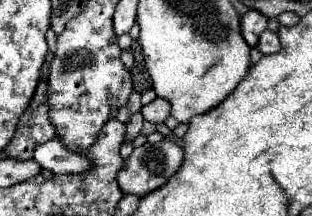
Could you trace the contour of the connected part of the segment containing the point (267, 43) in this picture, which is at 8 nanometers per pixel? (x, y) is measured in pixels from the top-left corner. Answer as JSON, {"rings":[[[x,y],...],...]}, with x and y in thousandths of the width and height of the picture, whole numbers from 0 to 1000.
{"rings":[[[843,144],[837,171],[830,171],[830,199],[824,199],[824,227],[830,227],[843,255],[888,245],[888,236],[901,227],[901,199],[894,199],[888,153],[875,153],[875,144]]]}

